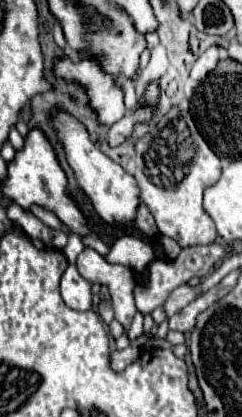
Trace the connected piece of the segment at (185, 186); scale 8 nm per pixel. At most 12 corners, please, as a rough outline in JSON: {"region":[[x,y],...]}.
{"region":[[198,132],[182,180],[152,174],[144,154],[134,178],[164,236],[180,246],[218,236],[202,208],[220,158]]}

